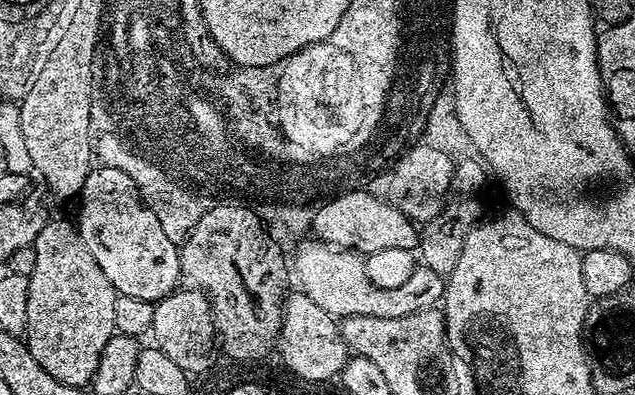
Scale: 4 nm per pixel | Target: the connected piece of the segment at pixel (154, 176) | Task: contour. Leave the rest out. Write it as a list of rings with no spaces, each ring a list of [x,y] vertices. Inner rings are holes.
[[[107,132],[100,140],[98,137],[94,141],[93,152],[98,163],[104,168],[125,170],[125,174],[129,174],[129,178],[133,178],[135,189],[139,191],[143,203],[149,206],[149,210],[153,210],[157,214],[157,220],[161,222],[165,235],[171,236],[174,244],[182,245],[183,241],[187,239],[187,235],[193,230],[193,226],[197,226],[197,222],[201,222],[203,217],[205,204],[199,201],[198,194],[200,195],[200,193],[176,179],[164,165],[140,154],[122,135],[120,136]]]

